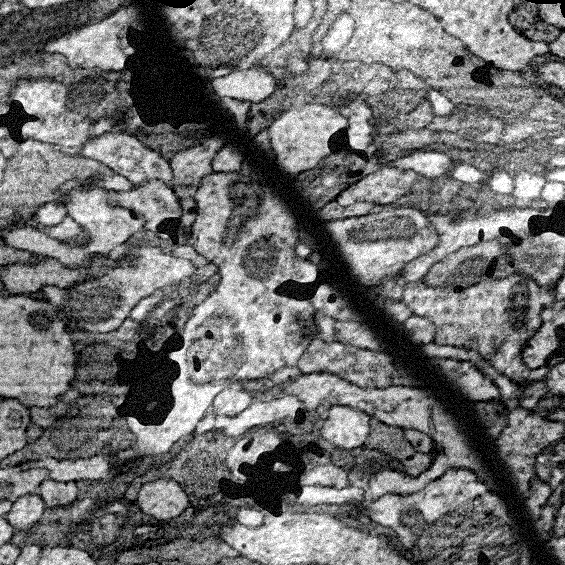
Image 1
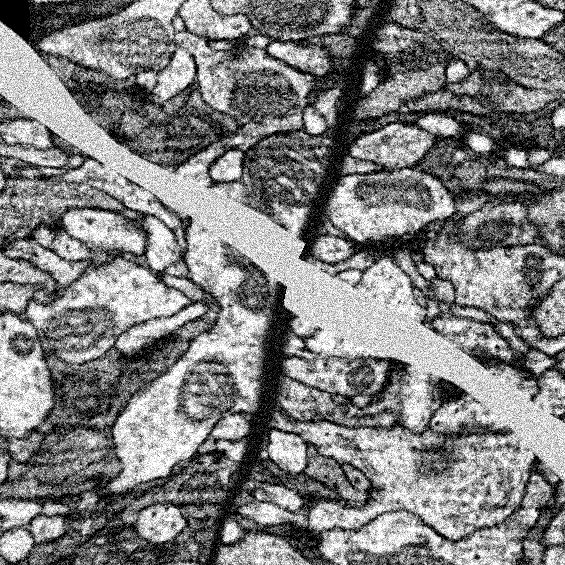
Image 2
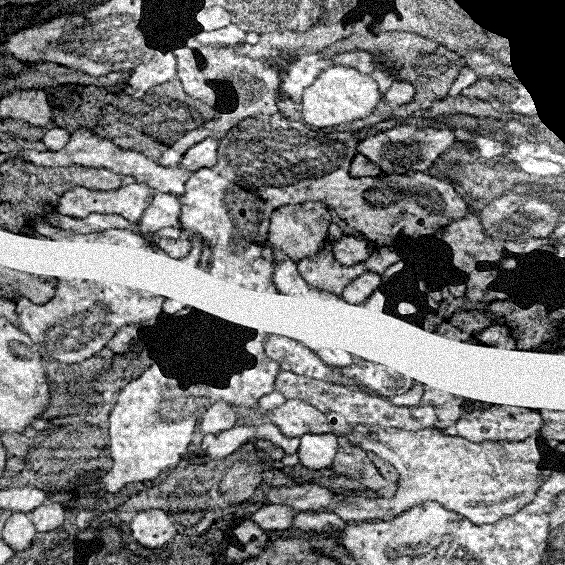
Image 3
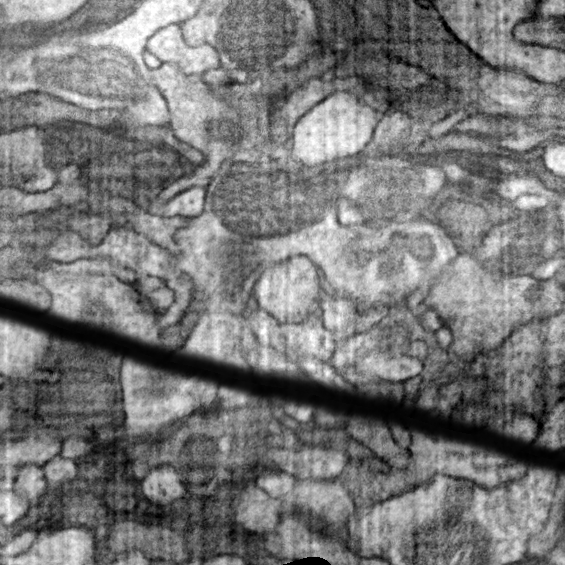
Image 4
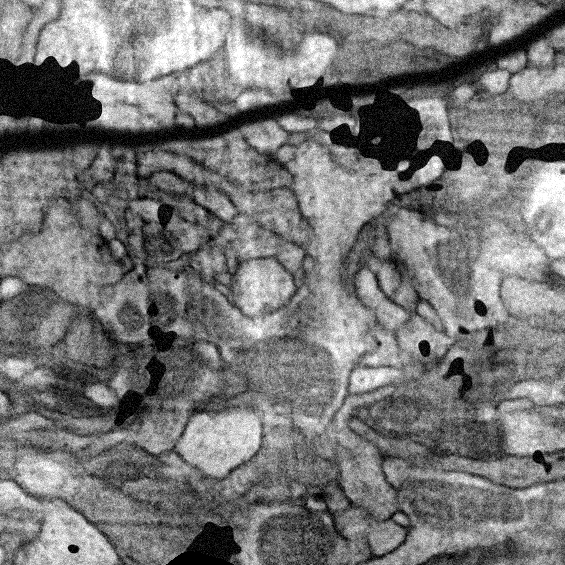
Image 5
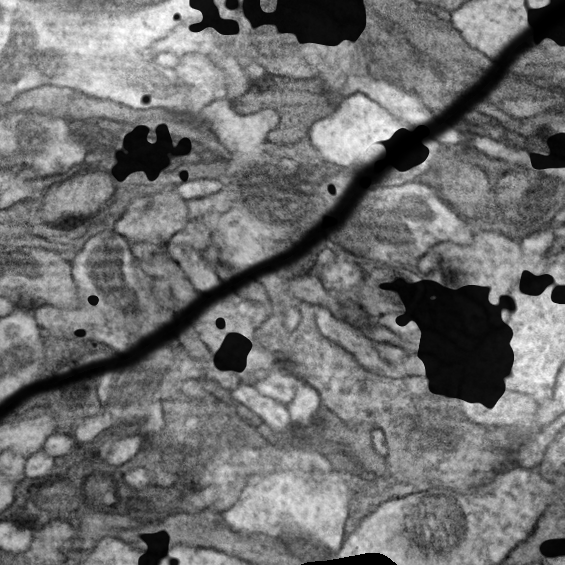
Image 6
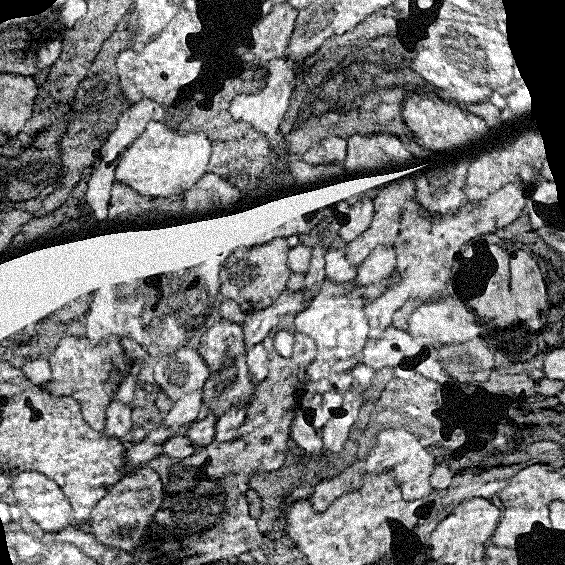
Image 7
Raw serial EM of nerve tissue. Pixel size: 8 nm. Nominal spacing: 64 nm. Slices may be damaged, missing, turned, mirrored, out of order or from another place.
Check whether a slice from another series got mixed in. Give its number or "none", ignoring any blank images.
none

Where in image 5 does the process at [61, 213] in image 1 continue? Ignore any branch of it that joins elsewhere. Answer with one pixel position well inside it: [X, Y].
[459, 273]

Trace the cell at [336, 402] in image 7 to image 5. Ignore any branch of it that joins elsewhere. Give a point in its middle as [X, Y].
[264, 133]

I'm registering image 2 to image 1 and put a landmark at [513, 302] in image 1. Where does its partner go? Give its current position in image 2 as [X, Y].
[528, 274]

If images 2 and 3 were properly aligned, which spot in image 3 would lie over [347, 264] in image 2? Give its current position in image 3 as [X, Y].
[362, 265]

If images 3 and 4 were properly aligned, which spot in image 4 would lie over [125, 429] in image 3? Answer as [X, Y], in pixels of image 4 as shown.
[138, 380]

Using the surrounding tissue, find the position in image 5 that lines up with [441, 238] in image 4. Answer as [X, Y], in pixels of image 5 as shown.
[112, 329]

